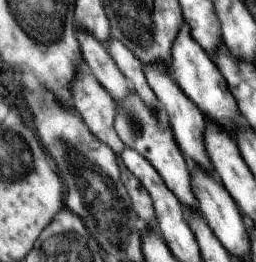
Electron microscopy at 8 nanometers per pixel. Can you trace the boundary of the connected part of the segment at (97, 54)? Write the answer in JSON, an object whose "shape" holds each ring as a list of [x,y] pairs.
{"shape":[[[79,29],[81,54],[86,69],[95,77],[95,80],[110,95],[114,103],[122,103],[130,93],[127,79],[118,71],[114,60],[110,57],[103,43]]]}

